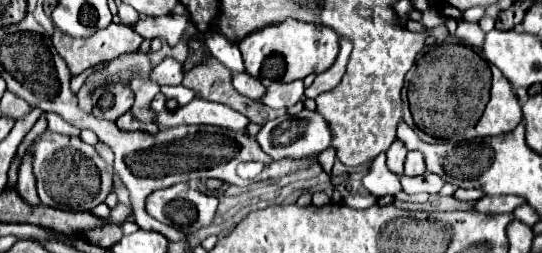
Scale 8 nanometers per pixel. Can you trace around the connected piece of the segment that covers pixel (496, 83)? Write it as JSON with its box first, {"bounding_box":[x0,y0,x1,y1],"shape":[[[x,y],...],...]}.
{"bounding_box":[474,67,522,137],"shape":[[[492,67],[492,91],[490,91],[490,103],[486,105],[484,115],[476,123],[474,131],[476,137],[492,137],[492,135],[502,135],[512,129],[522,121],[522,105],[512,91],[510,81],[496,69]]]}

